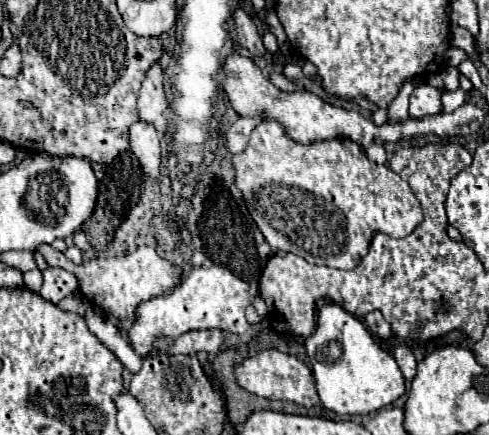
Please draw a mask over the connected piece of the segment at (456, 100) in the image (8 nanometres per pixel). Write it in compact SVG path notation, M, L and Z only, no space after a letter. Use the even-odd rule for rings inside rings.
M457 89L457 91L443 91L443 111L451 113L457 107L461 107L465 103L465 91Z

